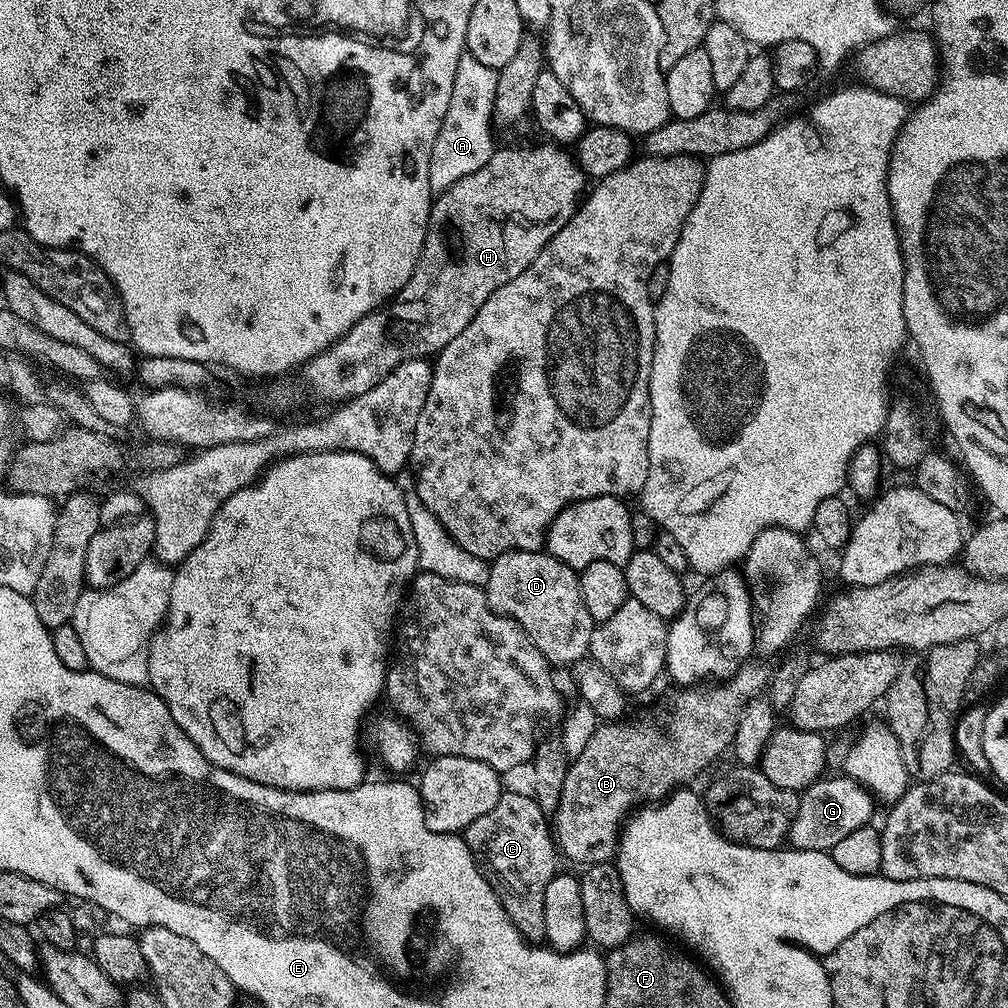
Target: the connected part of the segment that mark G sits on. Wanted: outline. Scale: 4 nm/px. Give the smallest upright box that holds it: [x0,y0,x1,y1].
[789,775,876,852]

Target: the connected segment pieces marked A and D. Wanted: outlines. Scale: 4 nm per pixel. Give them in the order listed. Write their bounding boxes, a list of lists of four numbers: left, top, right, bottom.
[[430,54,497,193],[486,551,594,665]]

